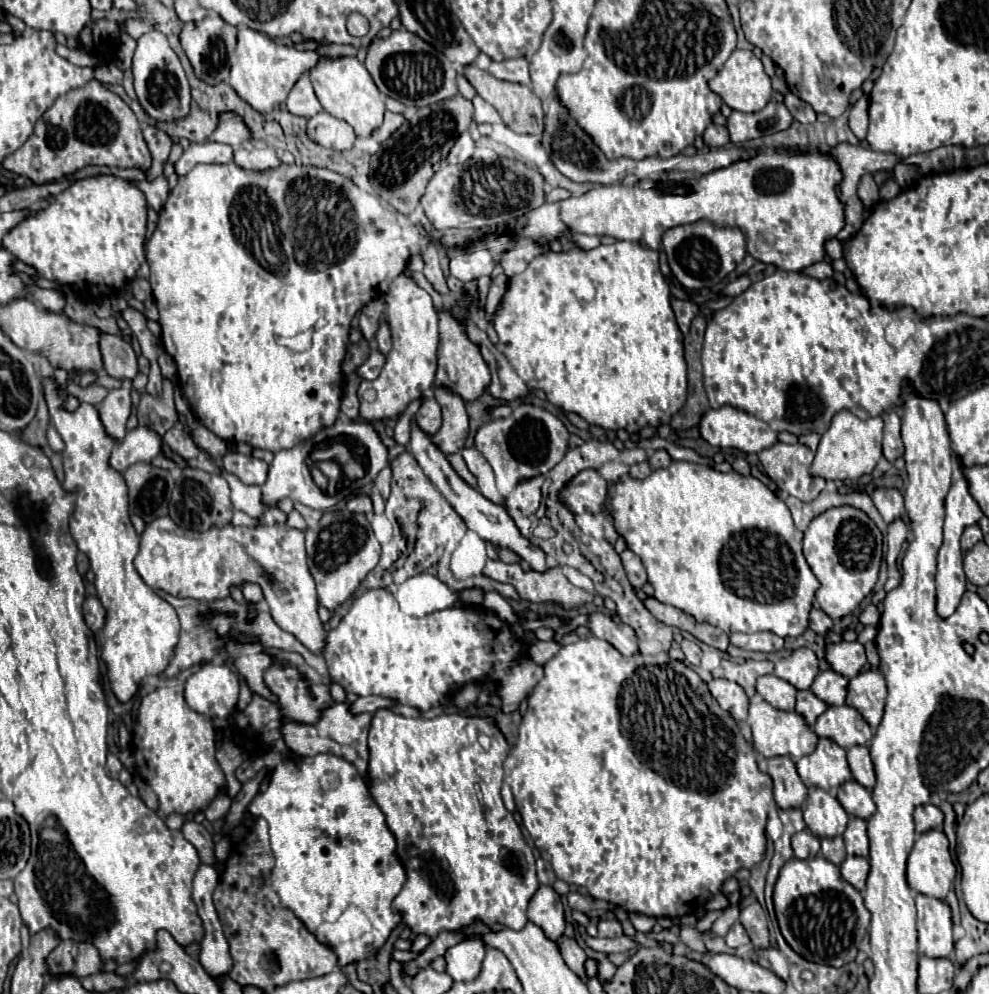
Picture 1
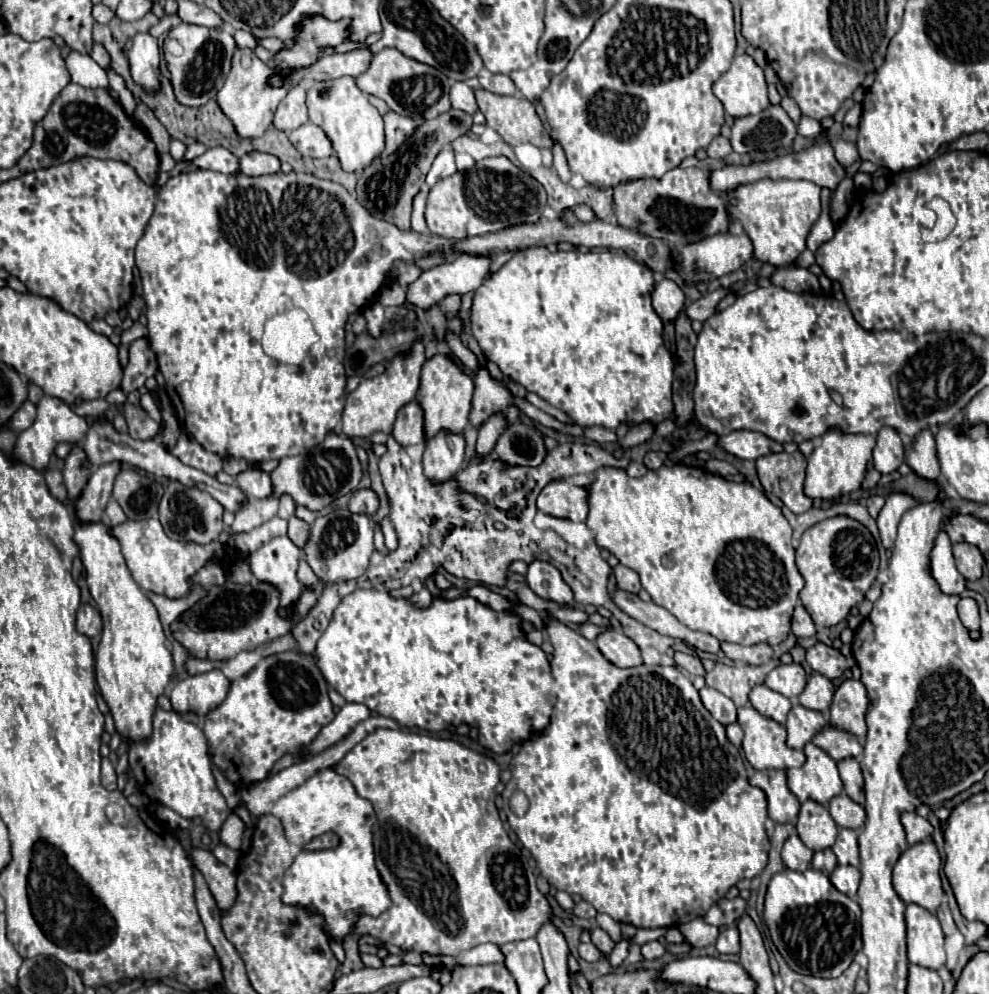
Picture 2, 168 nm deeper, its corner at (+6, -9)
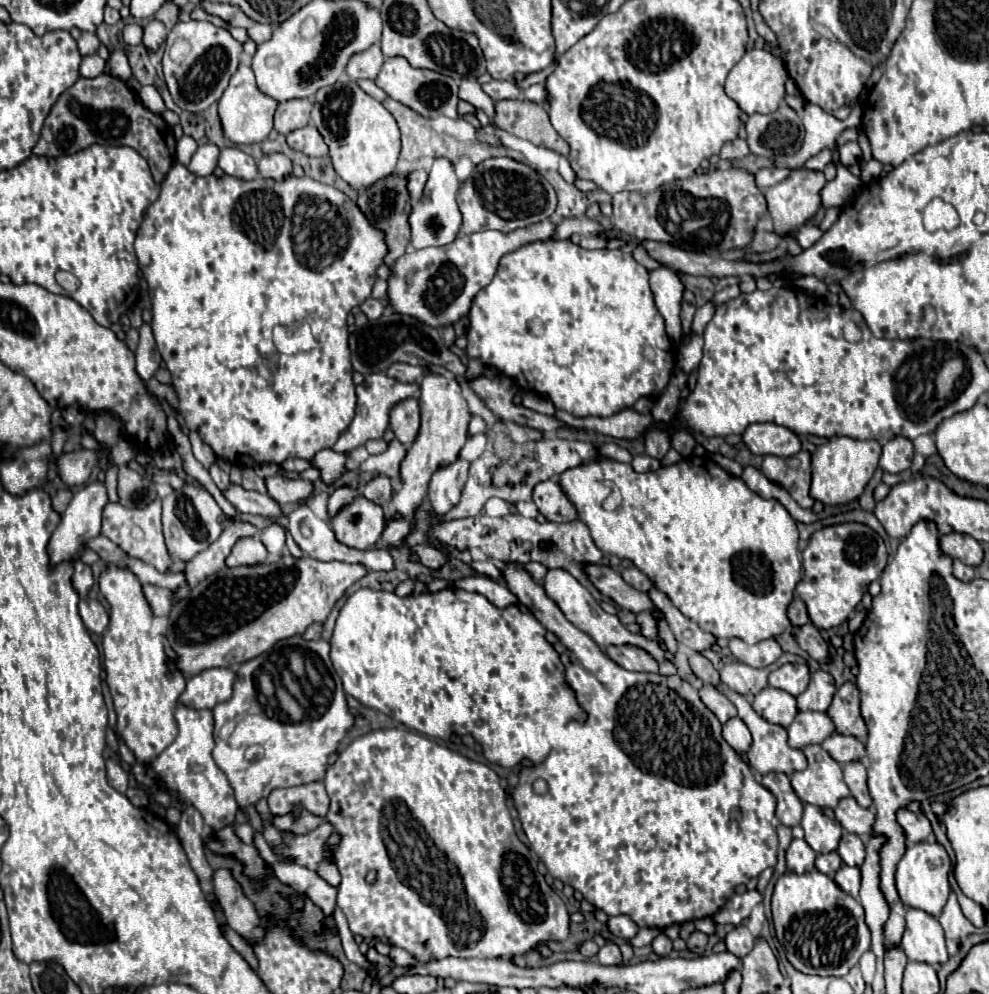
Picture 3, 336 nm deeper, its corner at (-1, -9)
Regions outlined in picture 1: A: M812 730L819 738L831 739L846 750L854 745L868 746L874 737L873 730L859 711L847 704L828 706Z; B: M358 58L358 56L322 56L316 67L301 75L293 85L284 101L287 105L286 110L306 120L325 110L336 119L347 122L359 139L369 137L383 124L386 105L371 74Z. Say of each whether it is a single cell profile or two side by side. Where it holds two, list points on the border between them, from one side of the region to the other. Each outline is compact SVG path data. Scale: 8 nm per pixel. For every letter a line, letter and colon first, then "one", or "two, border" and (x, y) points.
A: one
B: two, border (308, 72), (314, 94), (322, 109)

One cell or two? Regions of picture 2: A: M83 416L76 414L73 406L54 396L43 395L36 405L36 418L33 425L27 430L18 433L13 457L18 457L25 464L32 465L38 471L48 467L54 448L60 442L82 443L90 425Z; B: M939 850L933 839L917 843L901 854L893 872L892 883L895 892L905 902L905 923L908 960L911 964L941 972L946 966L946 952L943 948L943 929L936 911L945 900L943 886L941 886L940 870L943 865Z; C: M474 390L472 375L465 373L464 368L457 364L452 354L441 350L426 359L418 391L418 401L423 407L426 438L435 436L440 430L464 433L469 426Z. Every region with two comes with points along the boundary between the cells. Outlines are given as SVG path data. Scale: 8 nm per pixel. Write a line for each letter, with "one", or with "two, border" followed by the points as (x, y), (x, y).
A: one
B: two, border (906, 905), (908, 903), (918, 903), (935, 913)
C: one

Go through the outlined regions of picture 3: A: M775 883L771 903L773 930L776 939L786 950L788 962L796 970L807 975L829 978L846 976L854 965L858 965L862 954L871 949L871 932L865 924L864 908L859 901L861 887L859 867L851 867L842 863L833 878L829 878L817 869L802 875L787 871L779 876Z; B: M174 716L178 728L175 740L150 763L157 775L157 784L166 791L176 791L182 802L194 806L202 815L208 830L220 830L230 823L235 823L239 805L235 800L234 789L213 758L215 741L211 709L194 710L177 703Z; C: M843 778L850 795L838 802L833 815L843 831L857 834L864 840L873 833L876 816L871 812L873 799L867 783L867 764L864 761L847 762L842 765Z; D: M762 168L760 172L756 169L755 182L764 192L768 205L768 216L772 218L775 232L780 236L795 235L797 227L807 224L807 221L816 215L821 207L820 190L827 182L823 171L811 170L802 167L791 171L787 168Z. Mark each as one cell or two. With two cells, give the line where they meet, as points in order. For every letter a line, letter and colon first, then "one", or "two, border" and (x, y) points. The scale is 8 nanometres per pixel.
A: two, border (833, 878), (842, 890), (858, 901)
B: one
C: two, border (850, 795), (860, 805), (869, 809)
D: two, border (791, 173), (777, 183), (762, 190)

